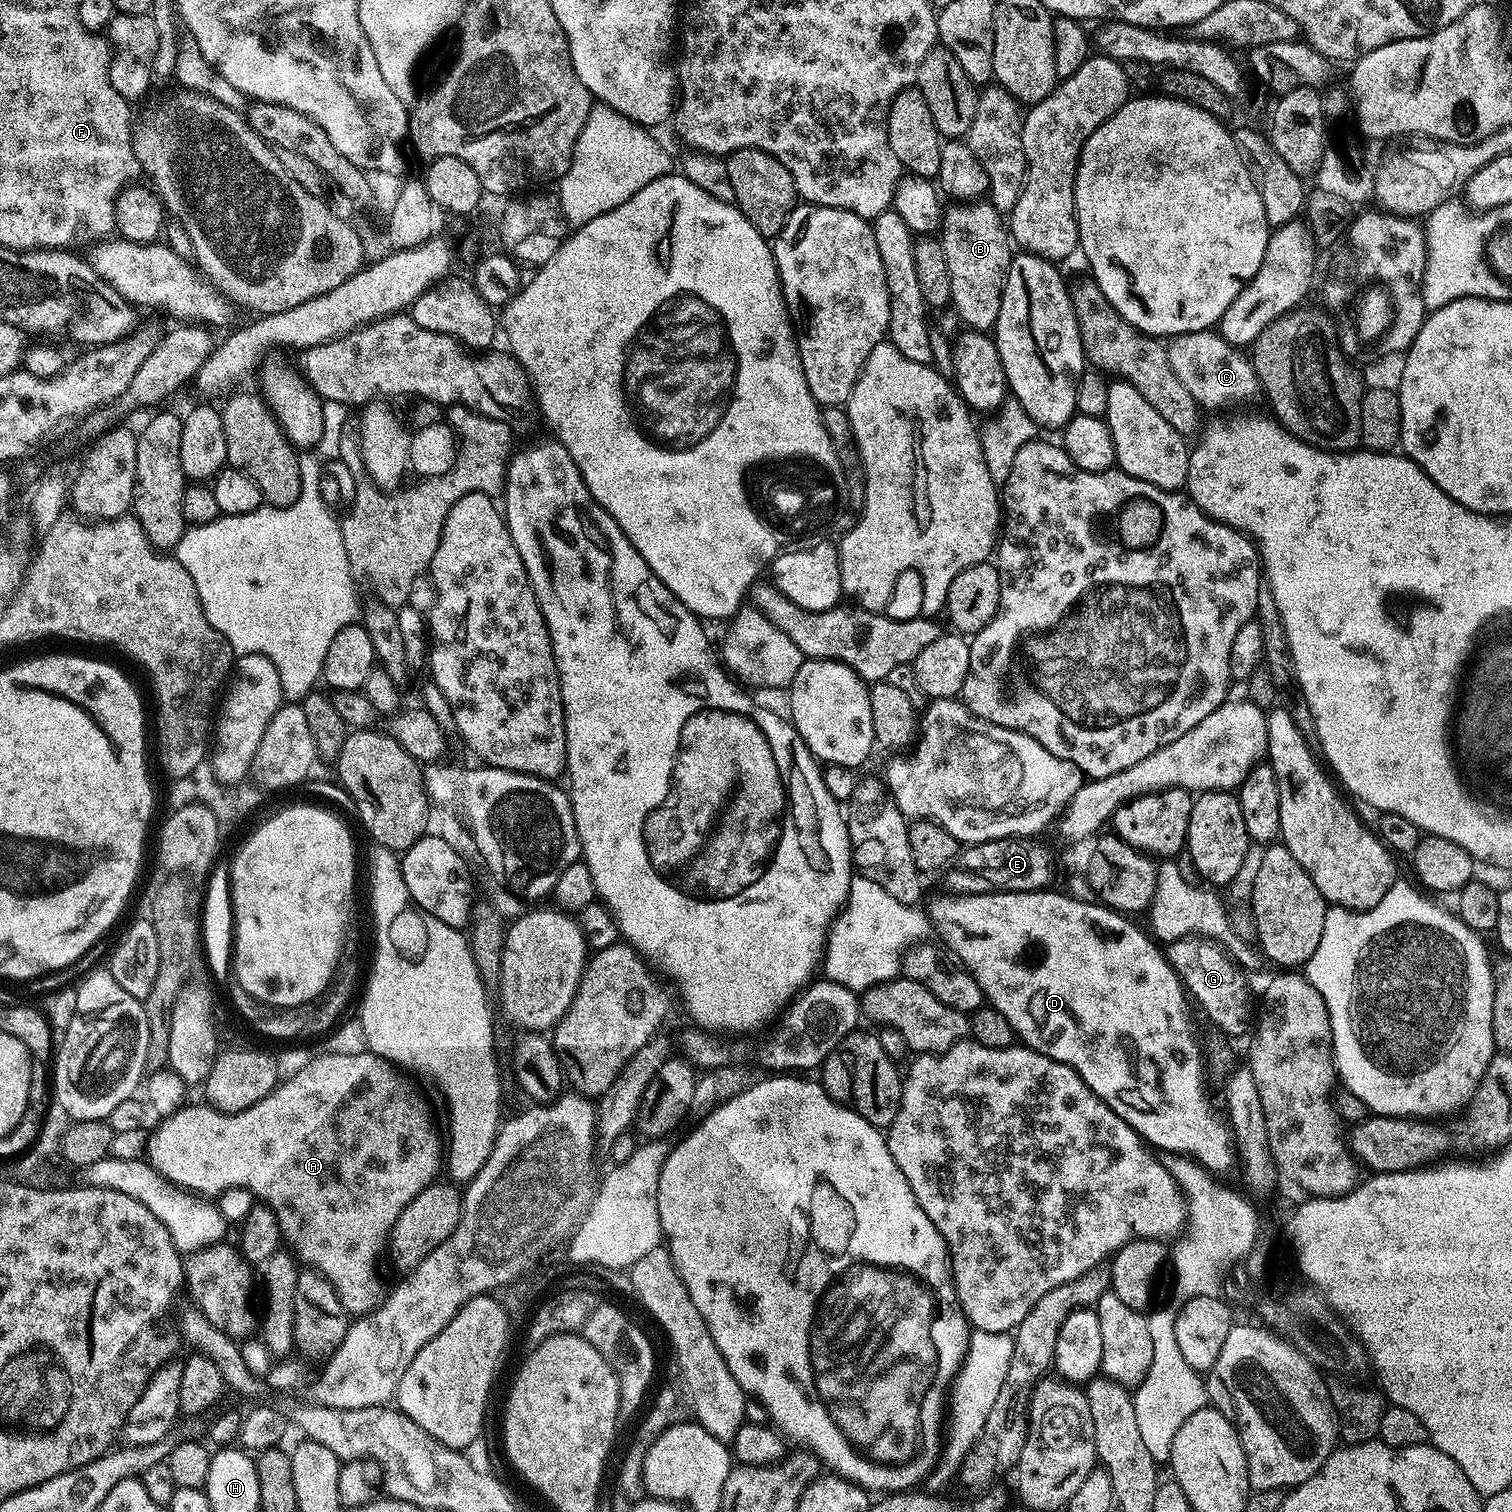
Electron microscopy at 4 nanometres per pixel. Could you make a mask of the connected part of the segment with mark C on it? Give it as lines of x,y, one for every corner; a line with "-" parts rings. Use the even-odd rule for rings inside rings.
1219,331
1191,332
1171,337
1167,341
1168,357
1174,374
1182,381
1182,386
1194,394
1201,409
1224,408
1227,404
1240,404
1261,391
1260,379
1252,369
1252,361
1244,356
1239,347
1227,344

